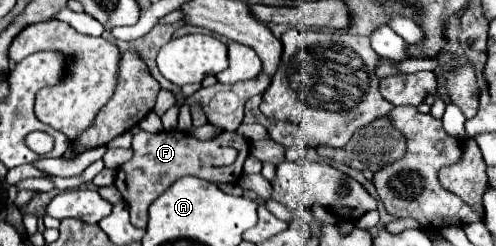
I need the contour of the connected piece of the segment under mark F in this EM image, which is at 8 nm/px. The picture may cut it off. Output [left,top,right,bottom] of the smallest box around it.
[115,131,249,229]

